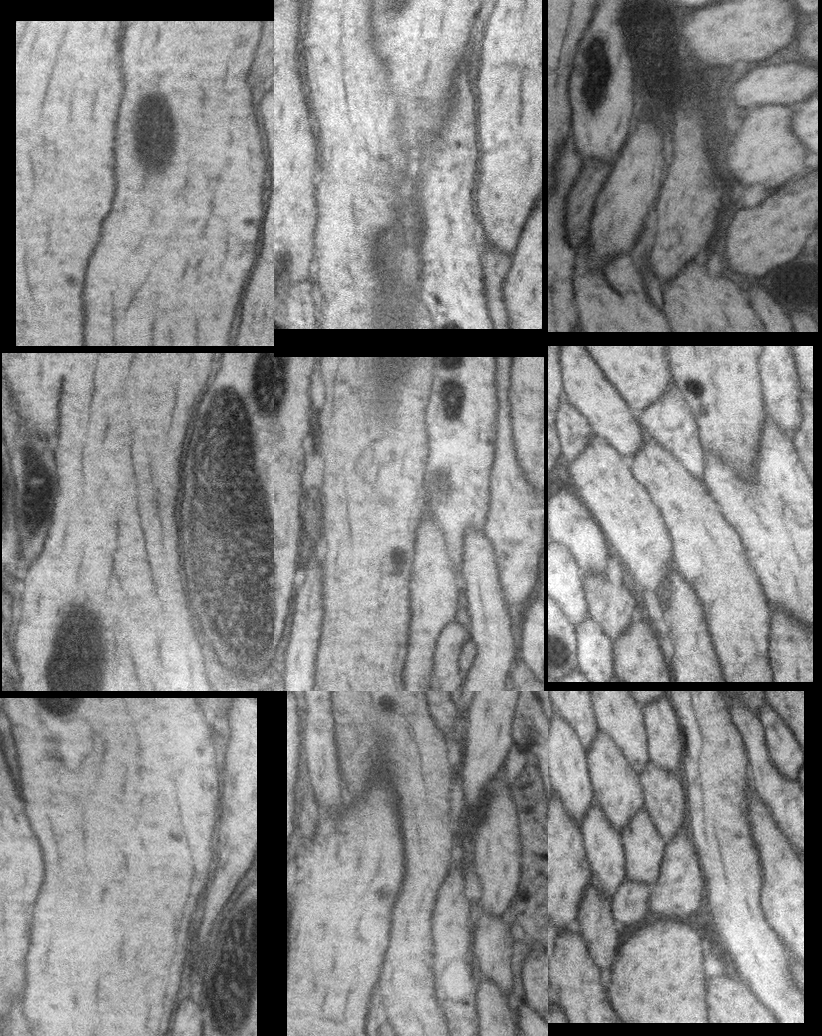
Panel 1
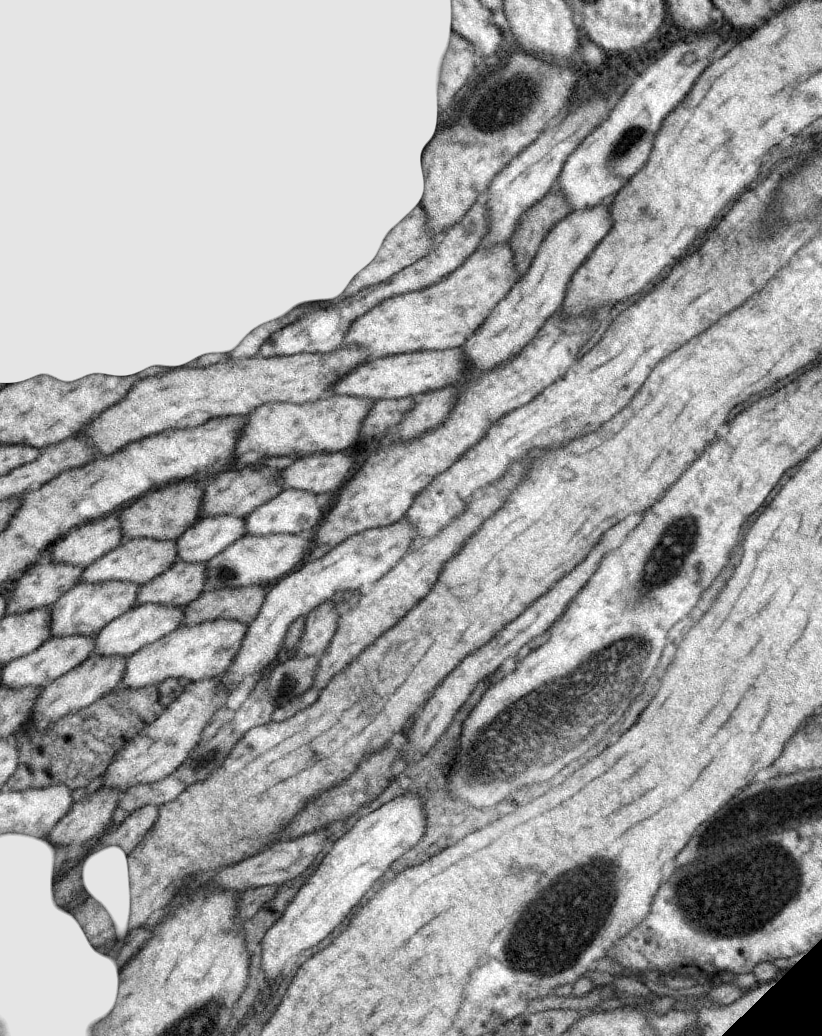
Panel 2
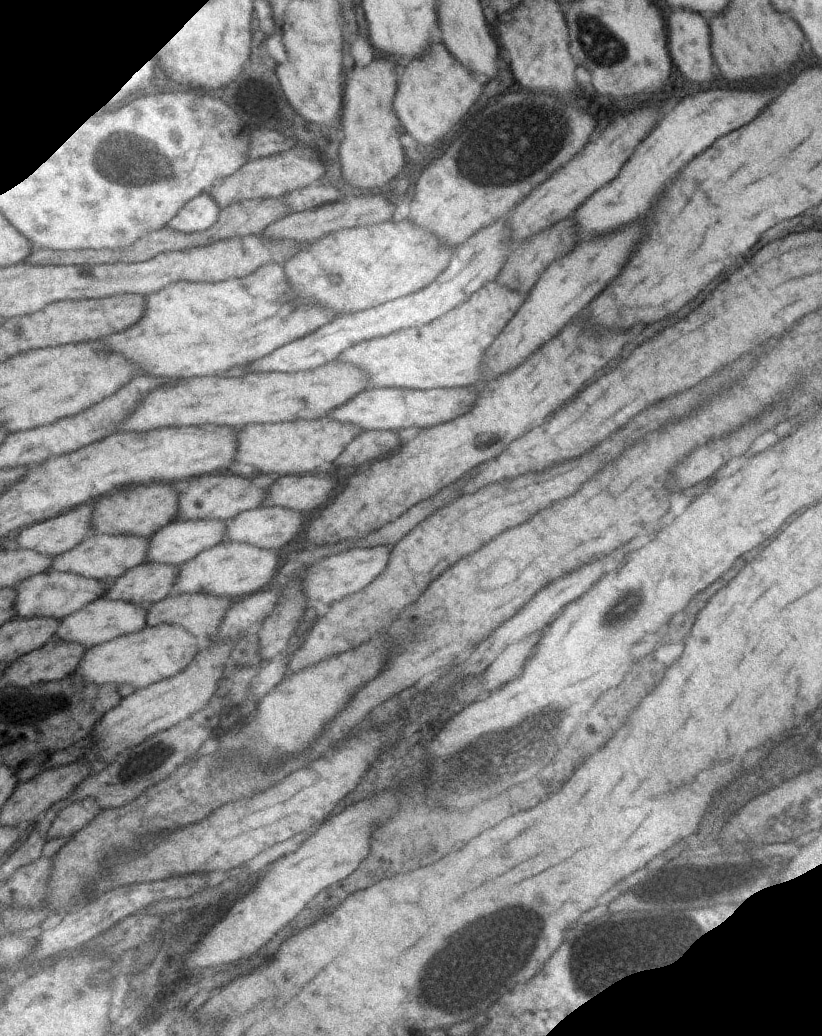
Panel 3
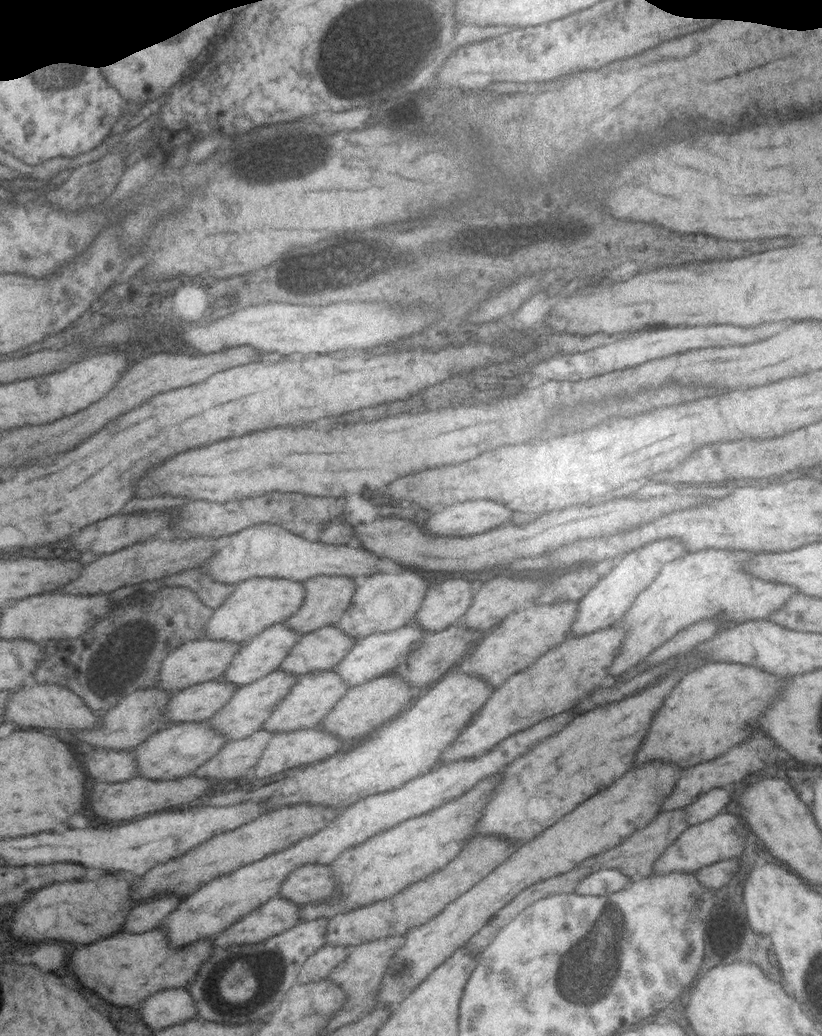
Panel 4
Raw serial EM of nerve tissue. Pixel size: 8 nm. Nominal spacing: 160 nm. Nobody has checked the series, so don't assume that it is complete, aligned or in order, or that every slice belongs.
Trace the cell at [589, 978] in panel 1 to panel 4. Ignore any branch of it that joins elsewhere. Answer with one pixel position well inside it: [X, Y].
[49, 706]

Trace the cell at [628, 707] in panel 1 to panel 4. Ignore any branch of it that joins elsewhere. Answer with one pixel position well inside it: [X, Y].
[314, 694]

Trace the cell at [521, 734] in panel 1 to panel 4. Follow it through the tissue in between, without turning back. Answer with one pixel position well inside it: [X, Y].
[256, 604]

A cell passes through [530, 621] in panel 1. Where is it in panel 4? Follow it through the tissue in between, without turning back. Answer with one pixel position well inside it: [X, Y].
[387, 601]

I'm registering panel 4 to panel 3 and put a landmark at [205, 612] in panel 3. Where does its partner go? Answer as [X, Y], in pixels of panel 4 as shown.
[319, 595]

